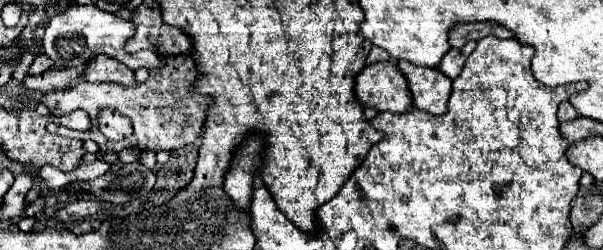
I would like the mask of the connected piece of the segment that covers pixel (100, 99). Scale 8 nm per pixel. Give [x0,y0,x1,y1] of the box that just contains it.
[40,53,208,151]

